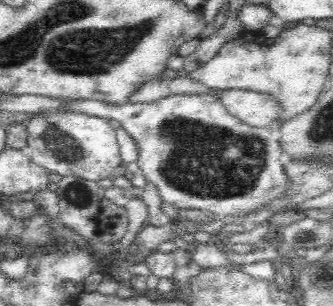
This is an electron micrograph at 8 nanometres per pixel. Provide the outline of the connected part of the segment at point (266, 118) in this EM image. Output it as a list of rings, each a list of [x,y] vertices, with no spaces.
[[[225,90],[216,94],[227,114],[247,126],[270,128],[278,115],[278,102],[266,94],[245,90]]]

